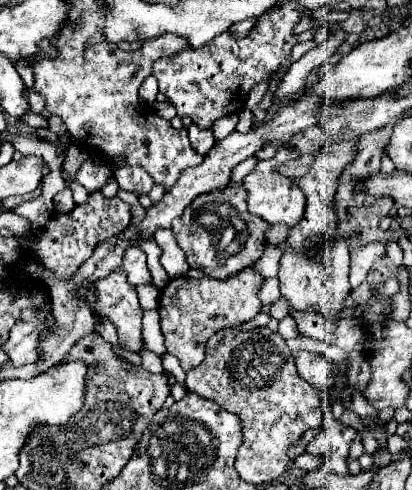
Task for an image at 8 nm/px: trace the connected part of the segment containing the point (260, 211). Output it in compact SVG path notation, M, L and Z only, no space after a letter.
M282 145L270 161L258 161L258 165L252 169L252 173L244 177L244 185L248 189L248 211L264 217L272 225L284 223L288 227L294 227L302 219L304 209L306 209L304 193L300 191L300 187L290 177L284 177L280 171L276 171L276 167L282 165L284 161L294 161L298 157L300 157L298 149Z

